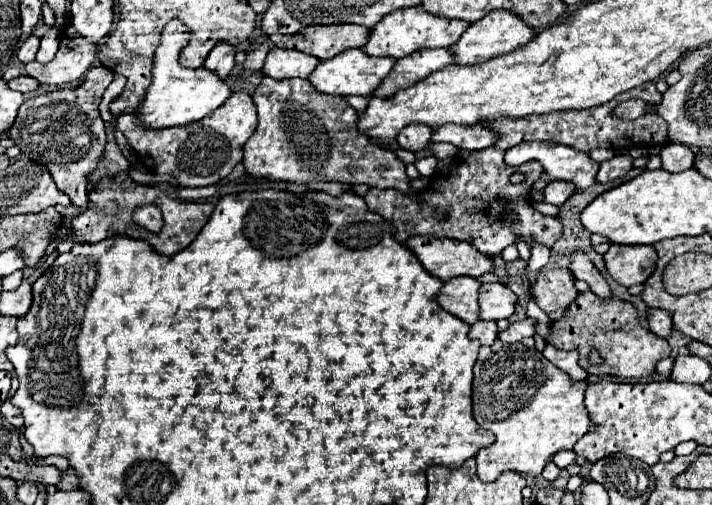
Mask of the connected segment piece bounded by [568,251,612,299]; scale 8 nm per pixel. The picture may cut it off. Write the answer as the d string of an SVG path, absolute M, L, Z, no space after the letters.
M574 251L574 253L570 255L570 267L568 267L568 269L572 271L572 275L574 275L576 279L586 281L586 283L590 285L590 289L592 289L598 297L606 299L606 297L612 295L608 283L604 281L604 277L600 275L600 271L594 267L594 263L590 261L590 257L588 257L584 251Z

